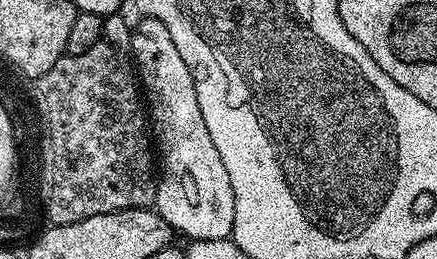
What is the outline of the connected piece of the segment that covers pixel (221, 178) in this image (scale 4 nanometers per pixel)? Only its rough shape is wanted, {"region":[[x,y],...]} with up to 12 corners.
{"region":[[168,26],[130,54],[160,157],[153,207],[187,241],[227,239],[236,198]]}

